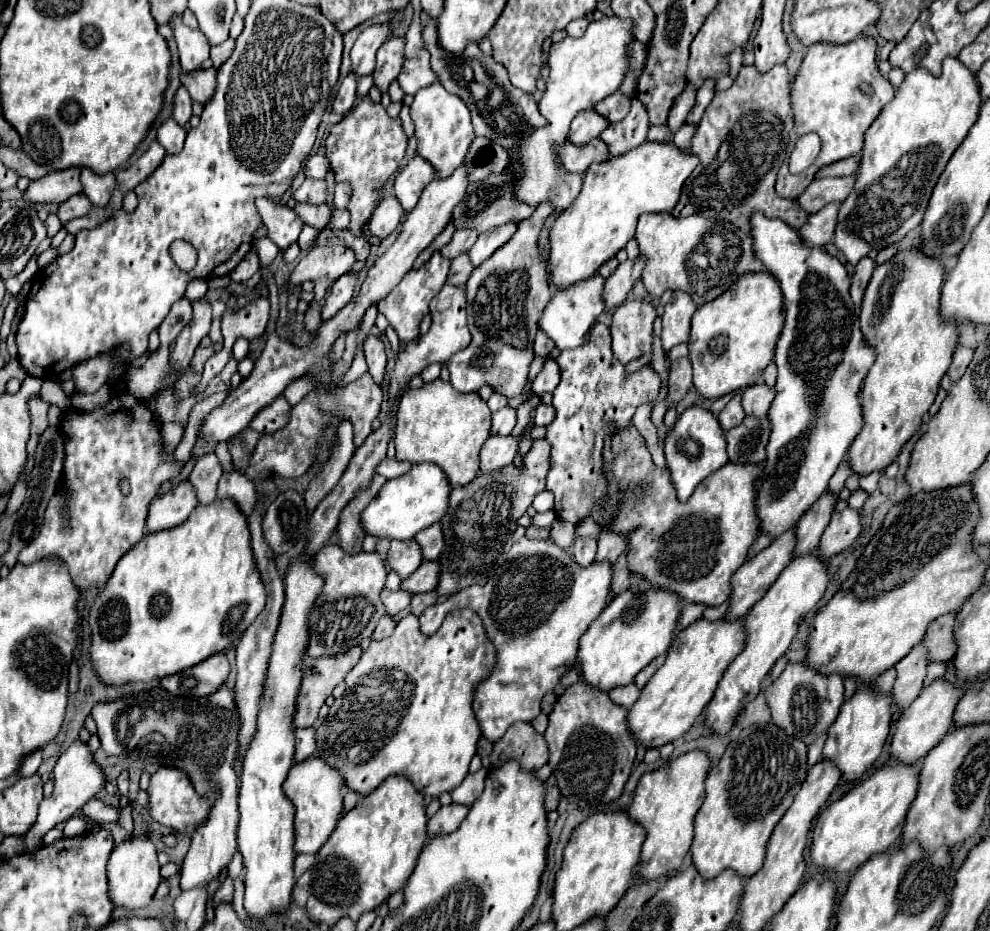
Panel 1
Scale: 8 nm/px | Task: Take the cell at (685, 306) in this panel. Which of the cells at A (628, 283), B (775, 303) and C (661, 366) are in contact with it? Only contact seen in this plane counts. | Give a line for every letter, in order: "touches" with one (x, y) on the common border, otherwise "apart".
A: apart
B: touches (690, 324)
C: touches (661, 346)

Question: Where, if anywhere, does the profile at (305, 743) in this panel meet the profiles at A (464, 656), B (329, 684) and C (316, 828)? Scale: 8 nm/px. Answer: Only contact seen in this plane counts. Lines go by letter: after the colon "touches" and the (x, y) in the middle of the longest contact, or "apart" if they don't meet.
A: touches (315, 740)
B: touches (305, 727)
C: touches (305, 759)

